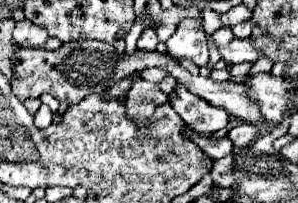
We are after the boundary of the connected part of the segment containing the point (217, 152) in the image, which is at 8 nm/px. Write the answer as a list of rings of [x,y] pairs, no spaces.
[[[184,124],[184,136],[188,138],[188,140],[194,140],[212,160],[218,160],[218,158],[224,158],[226,154],[230,154],[232,150],[234,150],[234,144],[230,142],[230,138],[216,138],[216,140],[212,140],[212,138],[202,138],[200,134],[196,134],[192,128],[188,128],[186,124]]]

